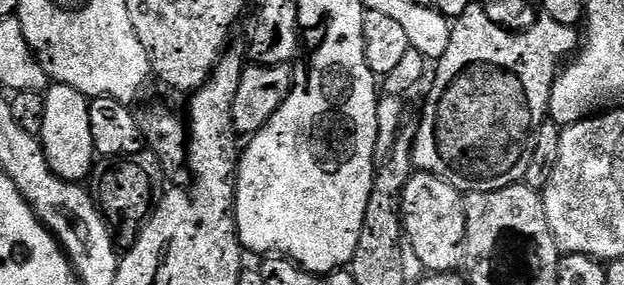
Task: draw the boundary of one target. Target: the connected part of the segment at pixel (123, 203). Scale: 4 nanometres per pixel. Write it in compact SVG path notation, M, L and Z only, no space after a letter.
M148 150L126 156L107 156L94 163L87 187L101 211L116 248L127 250L135 246L137 236L157 207L166 184L167 177L158 158Z

